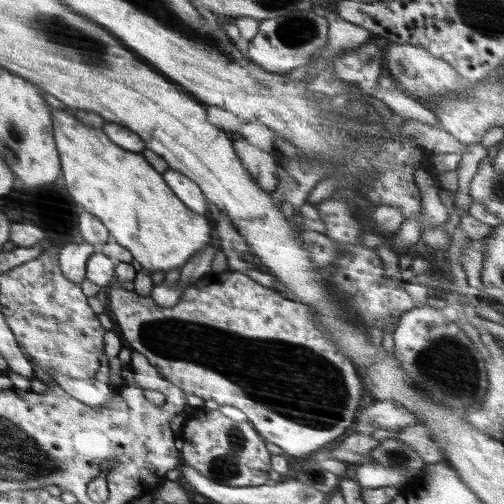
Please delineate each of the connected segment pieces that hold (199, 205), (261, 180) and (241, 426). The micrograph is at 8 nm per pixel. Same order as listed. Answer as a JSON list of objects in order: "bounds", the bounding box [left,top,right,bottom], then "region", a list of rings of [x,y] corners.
[{"bounds":[163,168,208,214],"region":[[[170,168],[163,172],[163,177],[166,179],[167,185],[179,195],[179,198],[188,207],[191,207],[198,214],[204,214],[207,211],[208,200],[196,182],[190,180],[181,172]]]},{"bounds":[235,139,280,190],"region":[[[246,139],[235,140],[235,151],[252,178],[265,190],[272,190],[278,184],[280,163],[269,152],[262,151]]]},{"bounds":[182,407,270,486],"region":[[[202,407],[185,421],[182,433],[183,454],[186,465],[198,470],[205,478],[226,486],[258,486],[268,480],[270,452],[264,438],[248,421],[236,422],[218,410]]]}]

